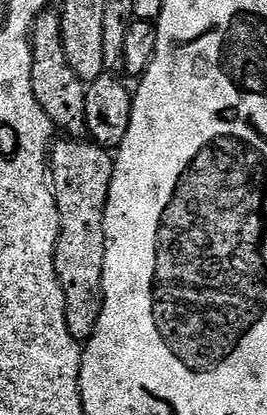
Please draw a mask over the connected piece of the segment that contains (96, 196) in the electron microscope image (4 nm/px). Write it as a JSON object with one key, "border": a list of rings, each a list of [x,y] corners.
{"border":[[[89,139],[55,140],[48,158],[48,180],[54,191],[60,215],[60,236],[56,243],[54,262],[56,275],[60,279],[60,287],[64,291],[64,319],[68,319],[68,335],[80,343],[93,337],[96,323],[100,323],[100,315],[104,307],[104,255],[106,254],[106,204],[108,191],[112,187],[114,174],[114,157],[111,150],[103,149]]]}

